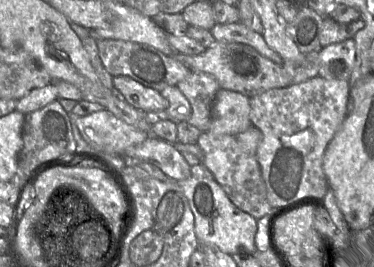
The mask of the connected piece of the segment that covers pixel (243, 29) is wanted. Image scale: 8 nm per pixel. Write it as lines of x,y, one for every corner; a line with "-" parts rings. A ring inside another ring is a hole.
242,22
236,23
216,23
210,29
215,41
242,43
253,47
263,56
269,58
274,63
283,65
283,58
272,48
270,48
262,34
248,28

